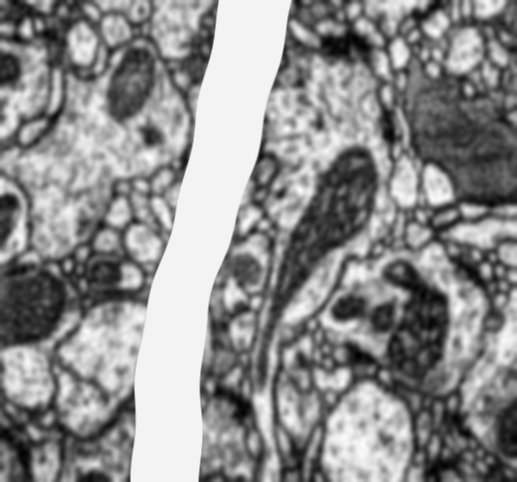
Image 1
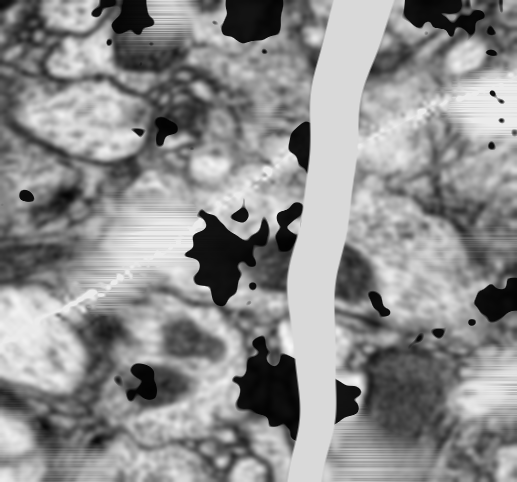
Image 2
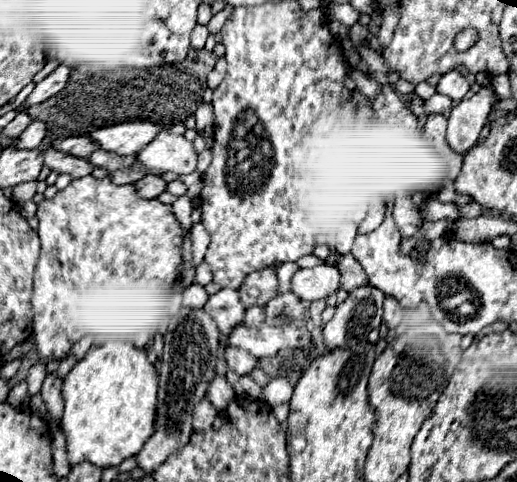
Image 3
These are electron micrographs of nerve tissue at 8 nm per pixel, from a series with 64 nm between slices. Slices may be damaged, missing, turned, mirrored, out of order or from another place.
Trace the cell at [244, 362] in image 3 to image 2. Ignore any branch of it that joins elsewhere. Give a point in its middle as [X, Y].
[89, 228]

